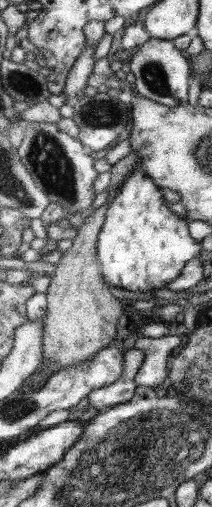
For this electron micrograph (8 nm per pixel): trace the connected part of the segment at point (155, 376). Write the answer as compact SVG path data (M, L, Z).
M170 334L160 338L143 335L137 338L134 348L145 356L135 375L135 384L153 389L162 383L167 384L171 372L170 360L183 348L183 338Z

